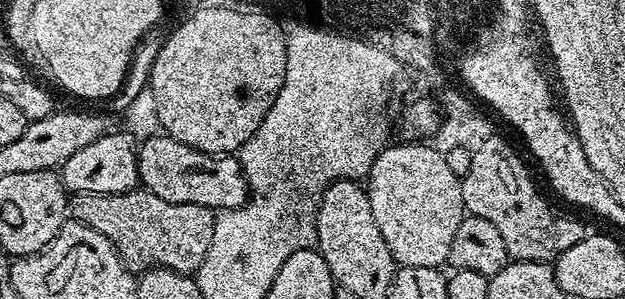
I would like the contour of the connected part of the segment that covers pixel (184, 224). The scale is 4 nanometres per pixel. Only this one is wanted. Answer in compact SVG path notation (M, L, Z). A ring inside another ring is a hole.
M138 187L126 193L83 191L72 194L71 217L107 235L117 248L121 262L131 271L170 269L176 273L196 274L207 259L211 235L215 235L214 210L195 203L167 203L159 195Z

